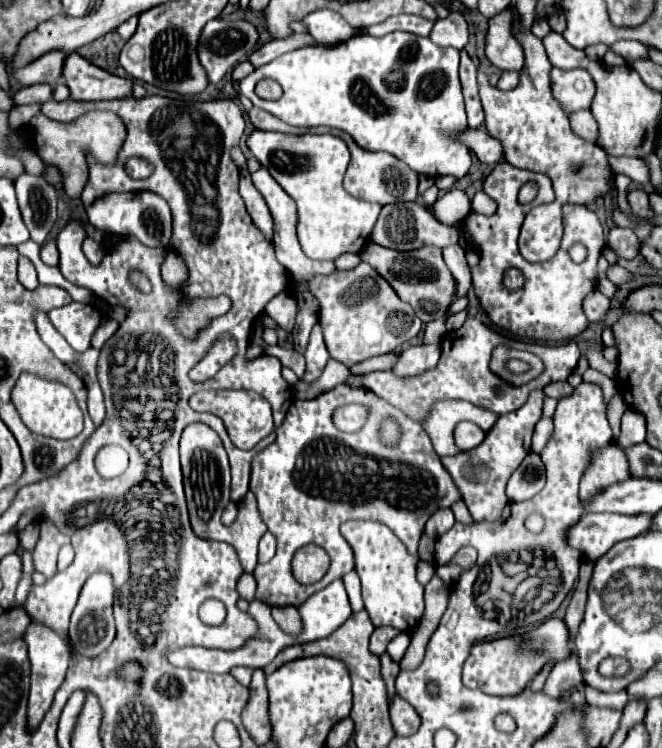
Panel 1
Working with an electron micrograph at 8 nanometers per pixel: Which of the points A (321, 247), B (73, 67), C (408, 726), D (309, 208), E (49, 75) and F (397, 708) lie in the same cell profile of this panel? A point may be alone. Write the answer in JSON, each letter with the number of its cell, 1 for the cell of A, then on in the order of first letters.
{"A":1,"B":2,"C":3,"D":1,"E":4,"F":3}

